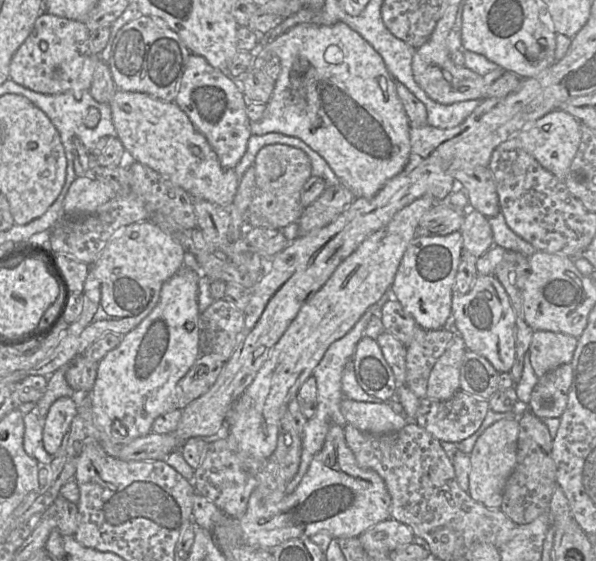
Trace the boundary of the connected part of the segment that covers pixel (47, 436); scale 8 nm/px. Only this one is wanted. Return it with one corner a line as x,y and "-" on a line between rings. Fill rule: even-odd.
61,397
51,405
44,417
43,428
43,445
50,455
59,450
76,415
77,403
72,398

